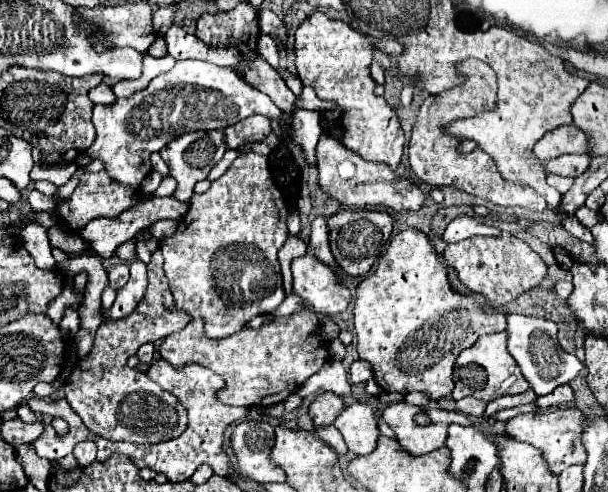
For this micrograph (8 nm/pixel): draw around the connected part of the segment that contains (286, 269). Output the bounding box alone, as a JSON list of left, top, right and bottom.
[278,236,304,295]

